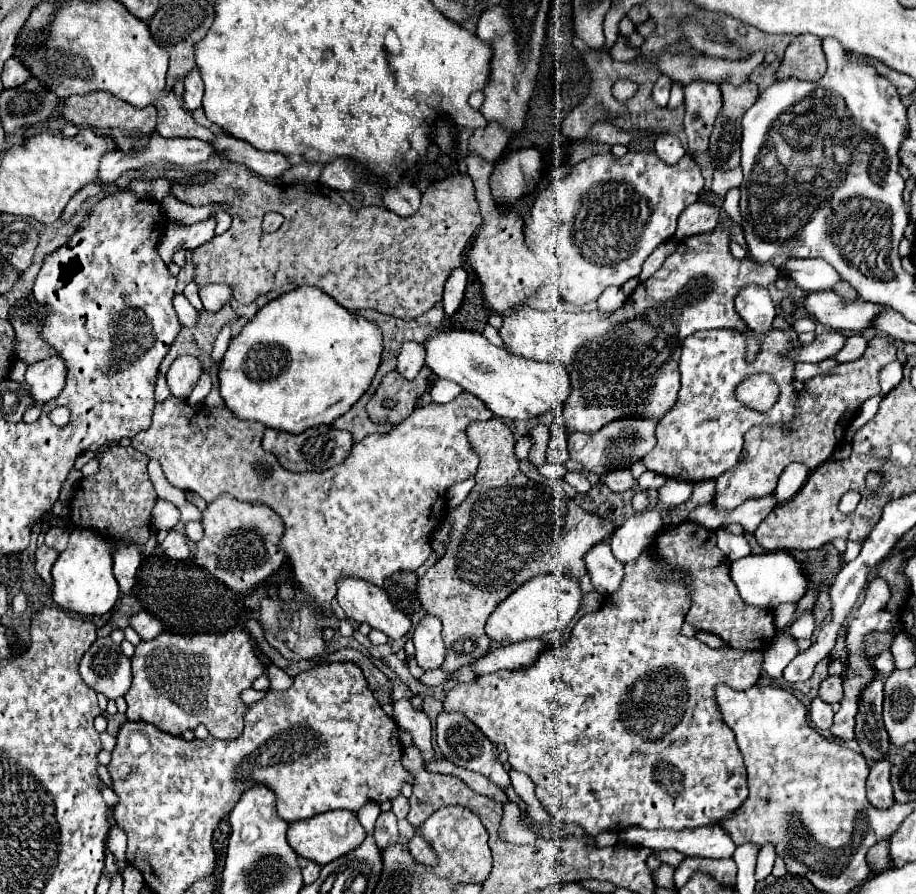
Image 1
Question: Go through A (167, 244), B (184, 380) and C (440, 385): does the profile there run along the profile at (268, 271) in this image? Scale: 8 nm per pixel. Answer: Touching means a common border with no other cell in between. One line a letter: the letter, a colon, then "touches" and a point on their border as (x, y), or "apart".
A: touches (204, 244)
B: apart
C: apart

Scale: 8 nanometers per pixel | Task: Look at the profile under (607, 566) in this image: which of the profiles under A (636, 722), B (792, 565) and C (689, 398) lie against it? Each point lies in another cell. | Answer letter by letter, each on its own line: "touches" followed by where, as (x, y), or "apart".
A: touches (619, 585)
B: apart
C: apart

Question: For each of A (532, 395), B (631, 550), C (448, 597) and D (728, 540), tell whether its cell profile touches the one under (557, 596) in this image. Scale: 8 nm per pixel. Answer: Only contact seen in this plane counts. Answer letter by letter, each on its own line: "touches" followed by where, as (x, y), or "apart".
A: apart
B: apart
C: touches (517, 589)
D: apart

